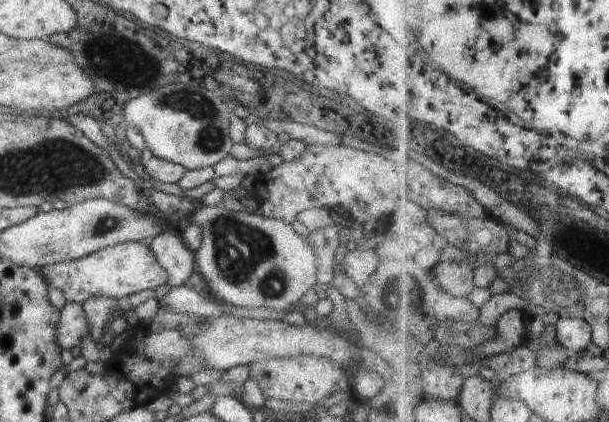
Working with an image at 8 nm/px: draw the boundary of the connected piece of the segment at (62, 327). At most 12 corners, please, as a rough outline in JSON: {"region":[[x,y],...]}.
{"region":[[66,302],[56,332],[58,348],[89,335],[83,304]]}

